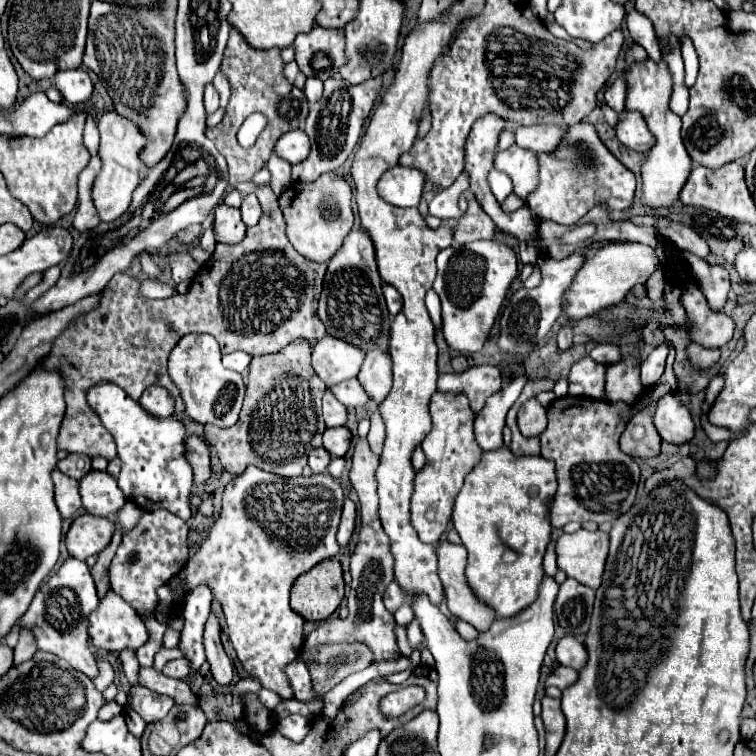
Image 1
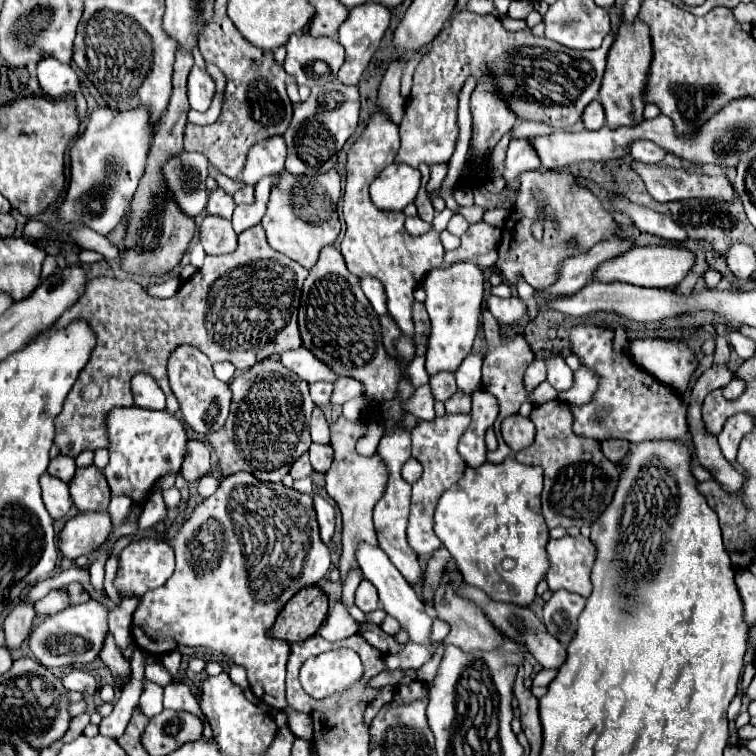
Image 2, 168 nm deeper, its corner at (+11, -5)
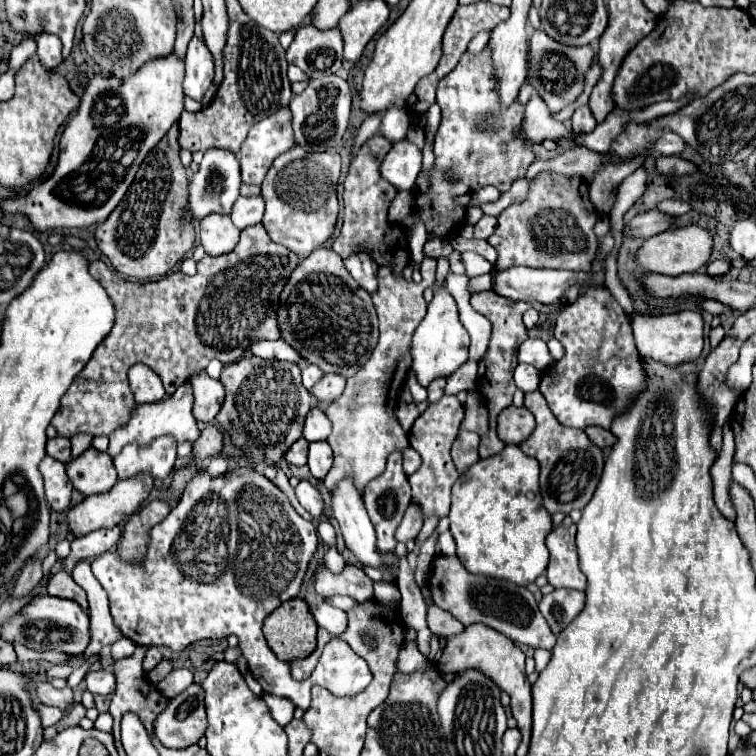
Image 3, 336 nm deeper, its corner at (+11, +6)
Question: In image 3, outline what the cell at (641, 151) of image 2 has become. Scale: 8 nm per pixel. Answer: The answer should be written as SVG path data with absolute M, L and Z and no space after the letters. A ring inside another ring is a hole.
M665 129L665 133L661 133L661 137L653 143L653 149L665 157L679 157L685 149L685 141L677 133Z

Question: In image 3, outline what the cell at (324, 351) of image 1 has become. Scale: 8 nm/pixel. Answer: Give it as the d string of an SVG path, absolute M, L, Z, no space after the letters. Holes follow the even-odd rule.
M279 339L277 341L255 341L251 345L251 353L261 359L279 359L279 361L291 361L291 363L303 361L301 355L291 345L285 345L285 341L279 341Z

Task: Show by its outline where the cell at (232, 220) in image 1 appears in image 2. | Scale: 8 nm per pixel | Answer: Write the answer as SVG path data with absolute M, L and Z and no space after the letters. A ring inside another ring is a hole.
M205 216L199 236L207 254L229 254L237 248L237 234L233 232L231 220L221 216Z

